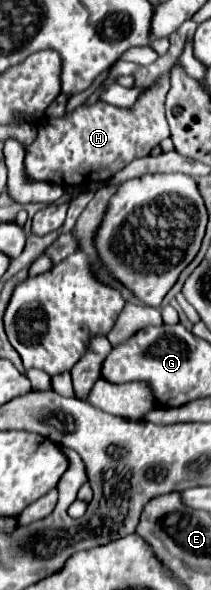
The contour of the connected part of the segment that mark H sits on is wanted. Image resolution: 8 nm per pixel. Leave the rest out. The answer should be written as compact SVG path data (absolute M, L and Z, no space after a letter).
M162 74L142 90L130 110L106 102L96 102L78 106L62 118L40 120L36 140L26 148L26 176L36 182L54 182L68 188L84 186L86 182L108 182L126 164L148 156L154 146L170 136L164 116L164 100L168 90L170 74Z

